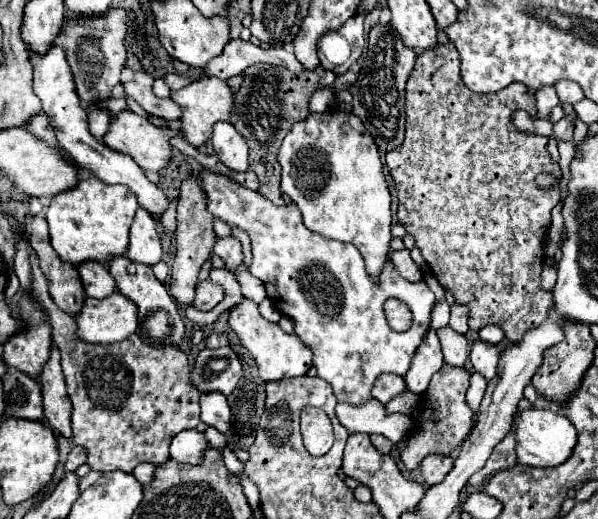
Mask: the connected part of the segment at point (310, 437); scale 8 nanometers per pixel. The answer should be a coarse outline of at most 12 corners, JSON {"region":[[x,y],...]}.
{"region":[[307,407],[301,433],[311,455],[323,455],[333,445],[329,417]]}

